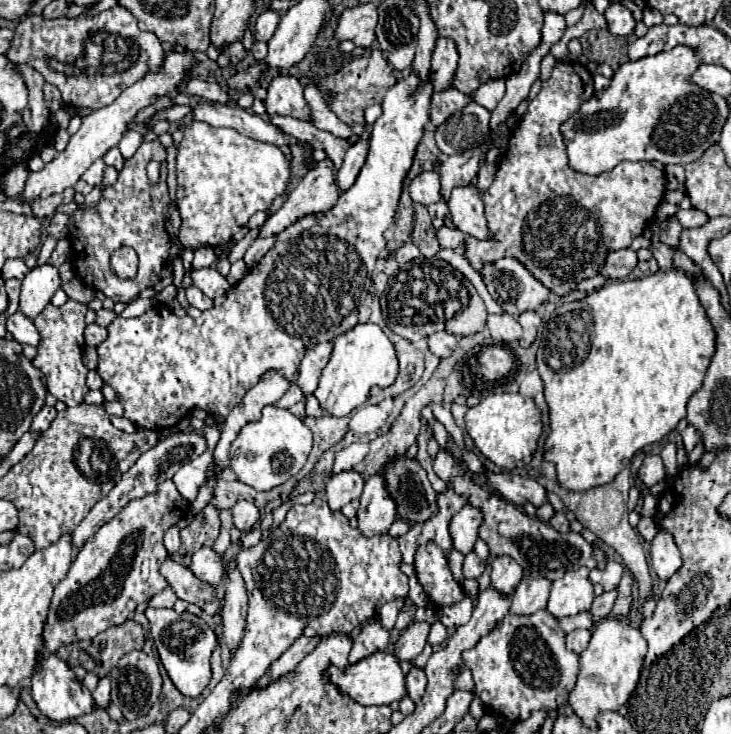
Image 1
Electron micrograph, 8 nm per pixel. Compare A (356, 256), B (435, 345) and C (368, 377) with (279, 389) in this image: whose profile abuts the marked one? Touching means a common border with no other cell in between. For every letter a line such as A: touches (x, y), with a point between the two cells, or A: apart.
A: touches (254, 384)
B: apart
C: apart

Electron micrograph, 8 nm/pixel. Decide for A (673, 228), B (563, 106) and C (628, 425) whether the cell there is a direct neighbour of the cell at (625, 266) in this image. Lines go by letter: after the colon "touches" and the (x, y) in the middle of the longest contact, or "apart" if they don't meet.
A: apart
B: touches (607, 255)
C: touches (618, 279)

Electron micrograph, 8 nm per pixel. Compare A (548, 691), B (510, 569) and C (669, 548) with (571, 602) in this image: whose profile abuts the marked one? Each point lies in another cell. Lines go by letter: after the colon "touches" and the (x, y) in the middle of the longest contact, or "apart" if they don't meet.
A: touches (551, 613)
B: apart
C: apart

